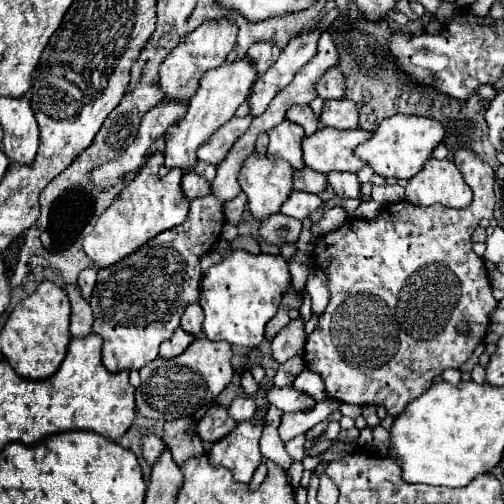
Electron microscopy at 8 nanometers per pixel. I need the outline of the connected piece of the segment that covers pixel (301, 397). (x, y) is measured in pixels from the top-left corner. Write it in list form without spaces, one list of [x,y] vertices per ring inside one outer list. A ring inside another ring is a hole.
[[[271,385],[265,389],[265,397],[267,401],[281,409],[281,411],[287,411],[287,413],[293,413],[293,411],[307,411],[315,405],[313,397],[309,397],[307,393],[303,391],[297,391],[295,387],[277,387],[277,385]]]

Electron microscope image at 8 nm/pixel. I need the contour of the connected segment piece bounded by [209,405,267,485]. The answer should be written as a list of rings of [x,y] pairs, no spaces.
[[[267,405],[259,407],[257,415],[253,415],[251,421],[239,423],[233,433],[225,435],[219,443],[213,443],[209,451],[209,459],[213,465],[227,467],[233,473],[235,481],[245,485],[261,465],[259,437],[265,425],[265,409]]]

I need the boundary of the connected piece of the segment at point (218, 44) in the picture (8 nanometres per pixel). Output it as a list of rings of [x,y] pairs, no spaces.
[[[217,19],[217,21],[205,21],[205,25],[197,27],[193,33],[189,33],[183,43],[179,43],[163,61],[159,73],[161,73],[161,89],[165,91],[167,99],[183,99],[187,101],[199,85],[199,79],[213,67],[219,67],[227,61],[227,55],[231,53],[237,39],[237,25],[229,19]]]

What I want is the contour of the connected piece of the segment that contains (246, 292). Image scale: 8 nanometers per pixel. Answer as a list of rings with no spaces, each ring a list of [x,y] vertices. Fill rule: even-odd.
[[[235,249],[223,261],[211,267],[201,283],[201,307],[205,311],[203,335],[211,341],[227,341],[241,347],[257,347],[263,341],[265,323],[277,313],[277,307],[291,287],[291,273],[281,255],[249,255]]]

